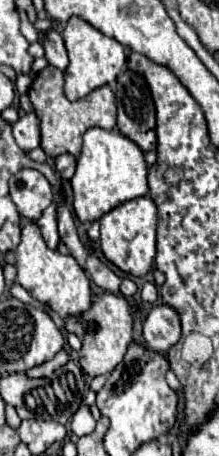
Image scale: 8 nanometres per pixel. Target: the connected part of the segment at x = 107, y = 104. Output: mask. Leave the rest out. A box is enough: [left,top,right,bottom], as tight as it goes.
[28,66,116,158]

